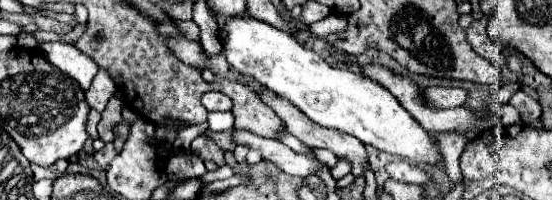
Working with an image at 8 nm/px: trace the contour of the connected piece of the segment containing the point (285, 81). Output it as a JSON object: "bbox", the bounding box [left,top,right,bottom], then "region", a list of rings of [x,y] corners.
{"bbox":[221,17,441,165],"region":[[[229,17],[221,31],[225,57],[229,65],[243,75],[257,79],[263,87],[289,99],[309,119],[323,127],[345,131],[363,143],[381,151],[395,153],[411,161],[437,165],[441,155],[435,149],[429,133],[399,105],[399,101],[377,81],[329,67],[323,57],[305,49],[293,35],[253,17]]]}

